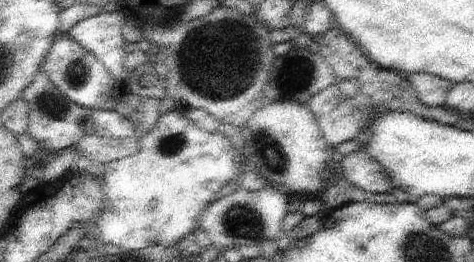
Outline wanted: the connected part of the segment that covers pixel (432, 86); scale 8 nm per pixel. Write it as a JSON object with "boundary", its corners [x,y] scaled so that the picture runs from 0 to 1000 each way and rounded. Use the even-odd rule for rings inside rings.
{"boundary":[[[903,279],[865,282],[863,309],[880,351],[880,374],[903,405],[937,405],[958,317]]]}

